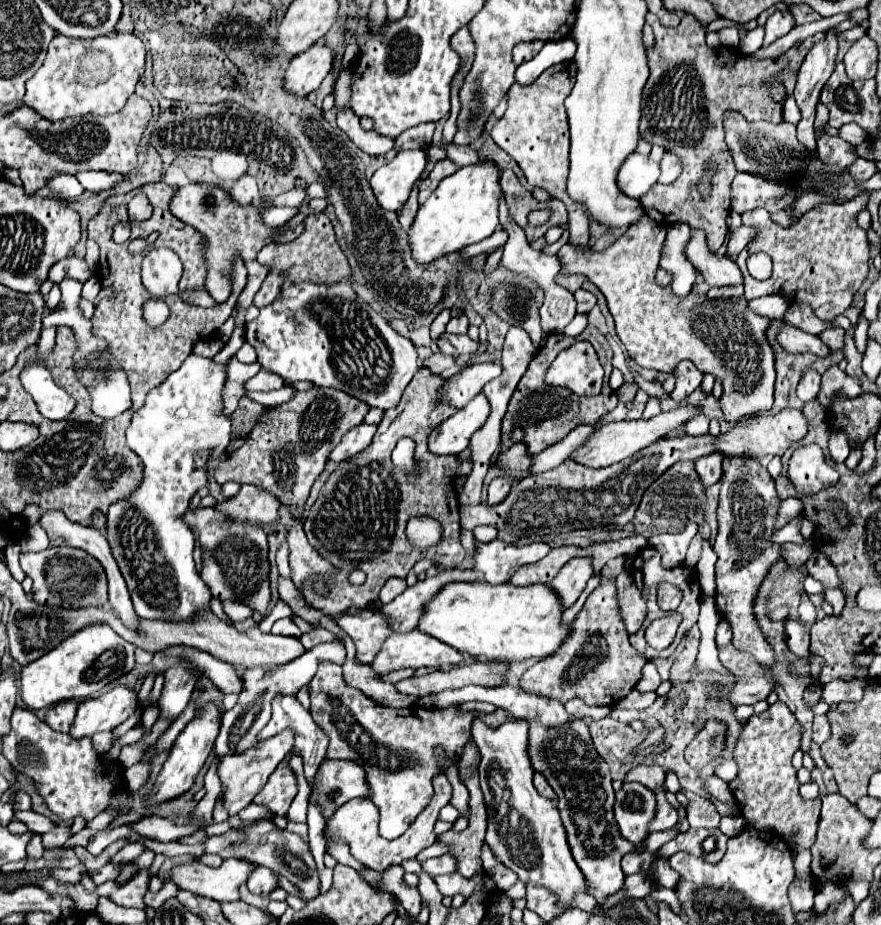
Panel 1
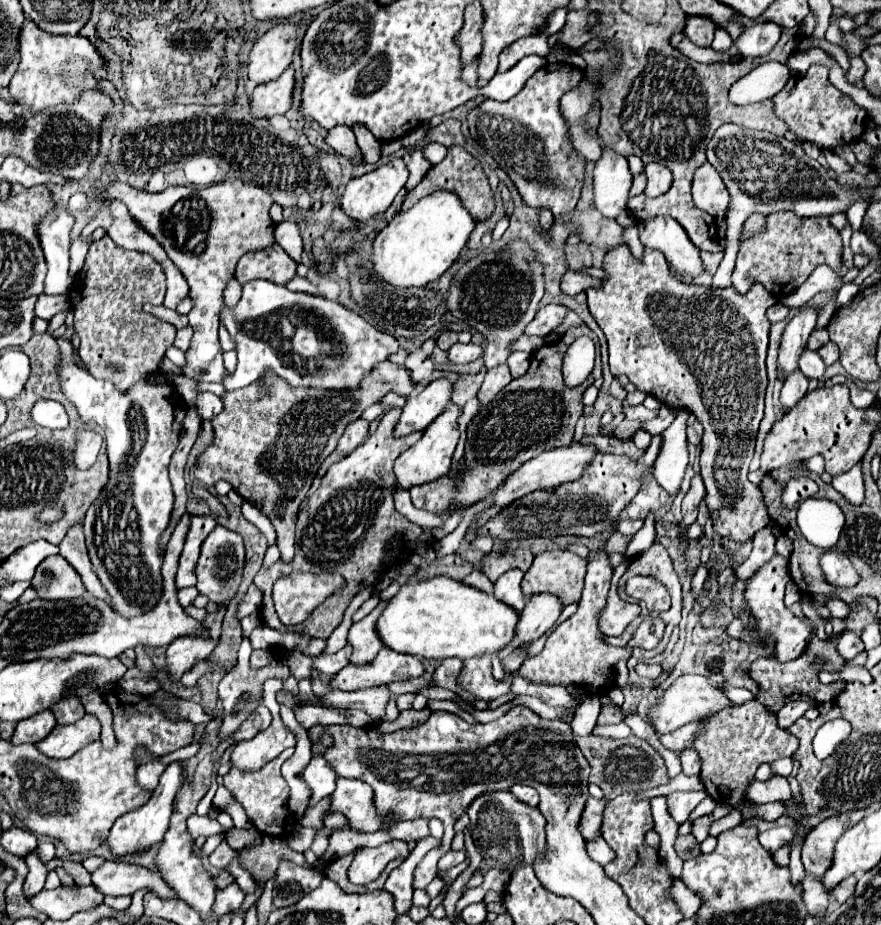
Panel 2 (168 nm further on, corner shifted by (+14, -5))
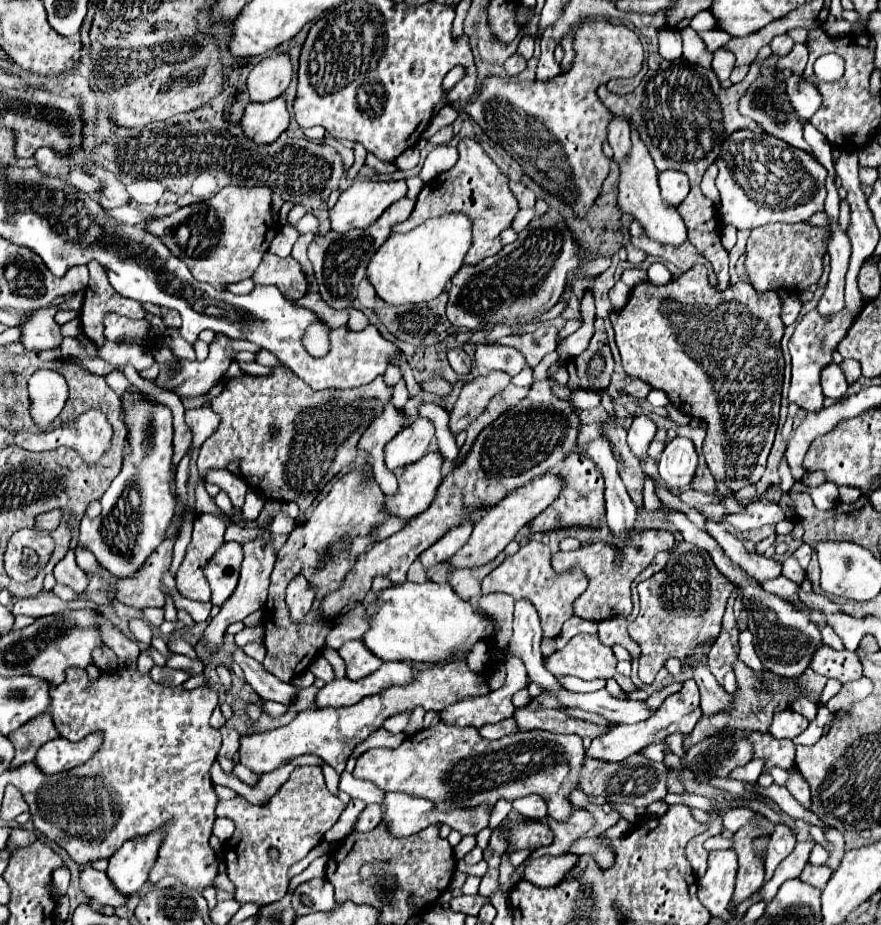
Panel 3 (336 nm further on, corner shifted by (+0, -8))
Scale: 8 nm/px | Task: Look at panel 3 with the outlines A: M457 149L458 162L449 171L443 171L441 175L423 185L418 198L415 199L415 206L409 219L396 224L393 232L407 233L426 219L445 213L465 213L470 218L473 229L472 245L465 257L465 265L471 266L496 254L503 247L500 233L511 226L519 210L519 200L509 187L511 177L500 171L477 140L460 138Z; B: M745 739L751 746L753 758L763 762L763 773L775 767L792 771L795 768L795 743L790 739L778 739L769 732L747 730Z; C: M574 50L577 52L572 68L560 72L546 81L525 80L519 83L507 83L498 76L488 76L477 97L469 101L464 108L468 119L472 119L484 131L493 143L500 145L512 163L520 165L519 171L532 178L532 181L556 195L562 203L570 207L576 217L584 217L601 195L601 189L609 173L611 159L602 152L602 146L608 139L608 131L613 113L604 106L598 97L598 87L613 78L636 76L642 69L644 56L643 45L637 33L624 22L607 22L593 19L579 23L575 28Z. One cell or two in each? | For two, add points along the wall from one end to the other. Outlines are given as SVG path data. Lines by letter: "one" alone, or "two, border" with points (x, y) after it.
A: one
B: one
C: one

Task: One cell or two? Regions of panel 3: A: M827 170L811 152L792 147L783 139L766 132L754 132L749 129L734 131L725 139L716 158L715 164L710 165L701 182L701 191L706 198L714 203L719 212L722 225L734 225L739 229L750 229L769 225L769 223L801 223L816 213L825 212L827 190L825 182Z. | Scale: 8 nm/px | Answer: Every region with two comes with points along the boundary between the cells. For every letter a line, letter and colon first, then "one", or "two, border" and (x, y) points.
A: two, border (715, 163), (718, 169), (715, 186), (720, 199), (718, 209)

